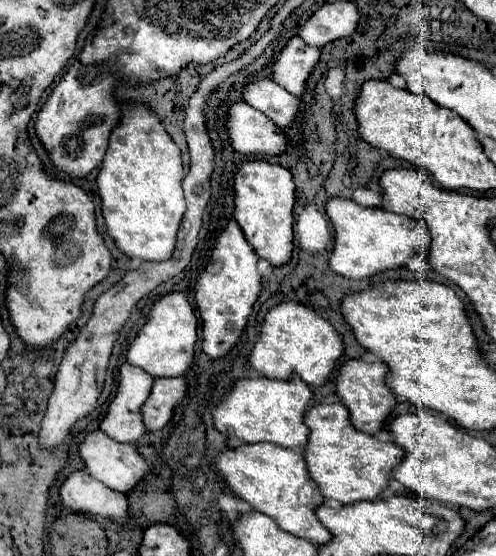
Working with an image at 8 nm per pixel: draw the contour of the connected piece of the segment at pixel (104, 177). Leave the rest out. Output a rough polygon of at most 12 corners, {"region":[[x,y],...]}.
{"region":[[124,105],[96,183],[126,257],[168,261],[186,209],[180,149]]}

